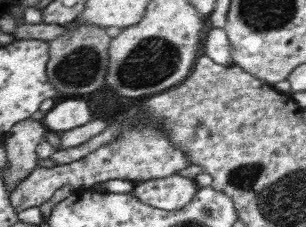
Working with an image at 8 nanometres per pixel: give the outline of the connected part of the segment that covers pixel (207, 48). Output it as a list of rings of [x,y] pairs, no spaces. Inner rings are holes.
[[[206,21],[201,30],[201,42],[199,42],[199,54],[197,58],[207,55],[217,64],[232,67],[237,65],[232,57],[231,45],[227,33],[222,28],[212,27]]]

